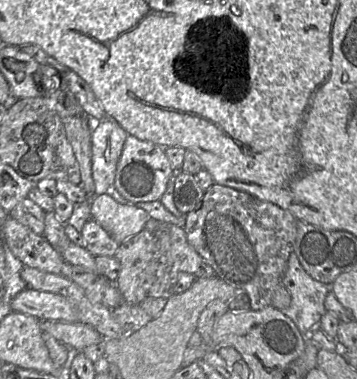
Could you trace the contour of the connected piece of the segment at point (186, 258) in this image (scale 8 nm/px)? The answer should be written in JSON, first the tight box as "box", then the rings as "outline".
{"box":[114,218,215,304],"outline":[[[152,218],[140,233],[119,244],[114,256],[120,262],[115,285],[123,301],[130,304],[139,304],[147,297],[170,298],[176,294],[175,286],[183,272],[196,278],[215,276],[212,267],[189,244],[183,227]]]}

